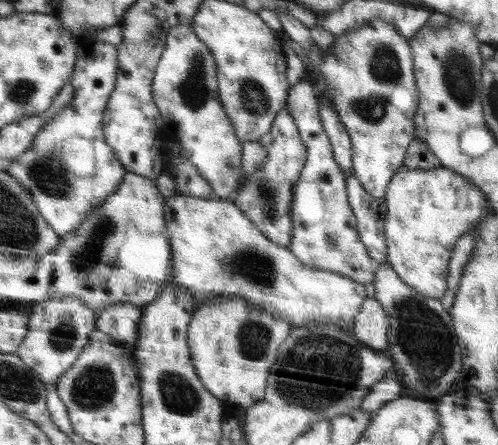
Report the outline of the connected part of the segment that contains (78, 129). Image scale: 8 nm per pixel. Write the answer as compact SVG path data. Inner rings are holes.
M104 41L77 50L77 64L68 82L74 87L74 101L40 130L25 154L12 158L6 167L31 194L38 212L60 237L74 232L89 212L110 197L125 178L124 164L105 141L102 130L103 112L118 75L117 50Z

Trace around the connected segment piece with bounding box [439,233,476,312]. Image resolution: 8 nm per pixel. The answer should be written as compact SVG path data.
M466 233L458 238L454 249L452 249L448 265L449 273L446 278L448 286L444 296L439 299L444 309L448 312L450 312L450 307L454 304L458 285L460 285L460 279L462 279L462 275L464 274L464 267L466 267L470 255L472 255L474 243L476 242L474 242L473 234Z

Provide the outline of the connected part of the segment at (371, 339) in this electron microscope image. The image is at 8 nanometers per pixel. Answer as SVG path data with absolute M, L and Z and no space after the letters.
M367 297L360 312L355 316L354 336L376 350L384 350L388 346L389 320L383 306L376 298Z

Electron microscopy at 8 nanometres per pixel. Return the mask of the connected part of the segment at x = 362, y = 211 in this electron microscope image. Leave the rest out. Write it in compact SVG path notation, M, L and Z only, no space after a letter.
M352 174L346 178L349 204L357 220L358 234L370 258L378 264L387 262L385 238L385 198L370 196L362 183Z

